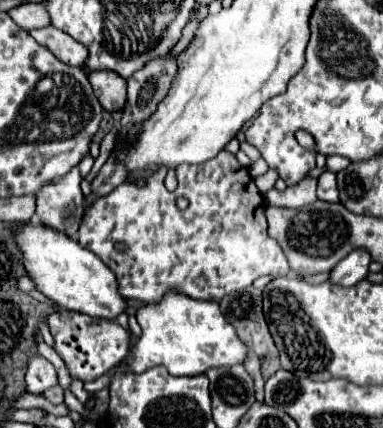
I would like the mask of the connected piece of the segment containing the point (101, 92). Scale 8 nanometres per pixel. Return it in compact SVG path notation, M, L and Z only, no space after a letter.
M92 70L88 80L104 110L122 110L126 104L126 80L112 70Z

